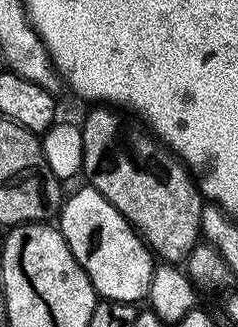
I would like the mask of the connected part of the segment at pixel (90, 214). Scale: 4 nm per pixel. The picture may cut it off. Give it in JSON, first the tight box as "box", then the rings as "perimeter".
{"box":[57,186,156,304],"perimeter":[[[82,186],[64,199],[59,210],[57,227],[69,242],[73,258],[89,274],[89,282],[102,299],[135,304],[148,295],[156,261],[128,220],[90,186]]]}

